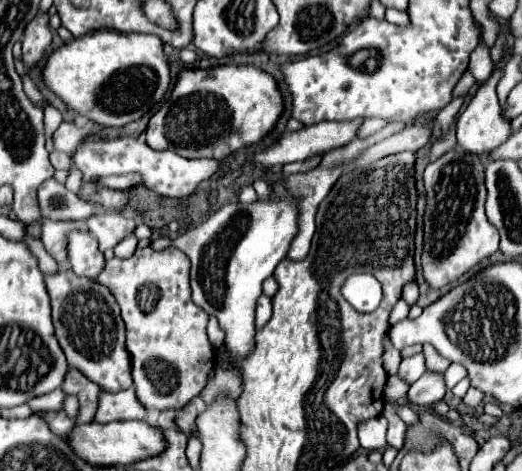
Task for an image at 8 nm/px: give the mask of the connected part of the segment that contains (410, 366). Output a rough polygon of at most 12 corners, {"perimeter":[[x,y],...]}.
{"perimeter":[[424,355],[402,359],[398,377],[412,385],[422,377]]}

